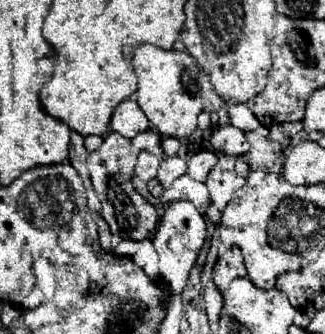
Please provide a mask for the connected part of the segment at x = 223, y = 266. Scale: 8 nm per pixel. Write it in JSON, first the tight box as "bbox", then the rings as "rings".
{"bbox":[213,246,247,302],"rings":[[[231,246],[229,250],[225,250],[221,254],[221,258],[217,260],[217,266],[215,266],[215,274],[213,274],[213,284],[215,284],[215,288],[219,290],[219,294],[223,296],[225,302],[227,302],[225,290],[233,282],[233,278],[247,278],[243,254],[237,246]]]}

